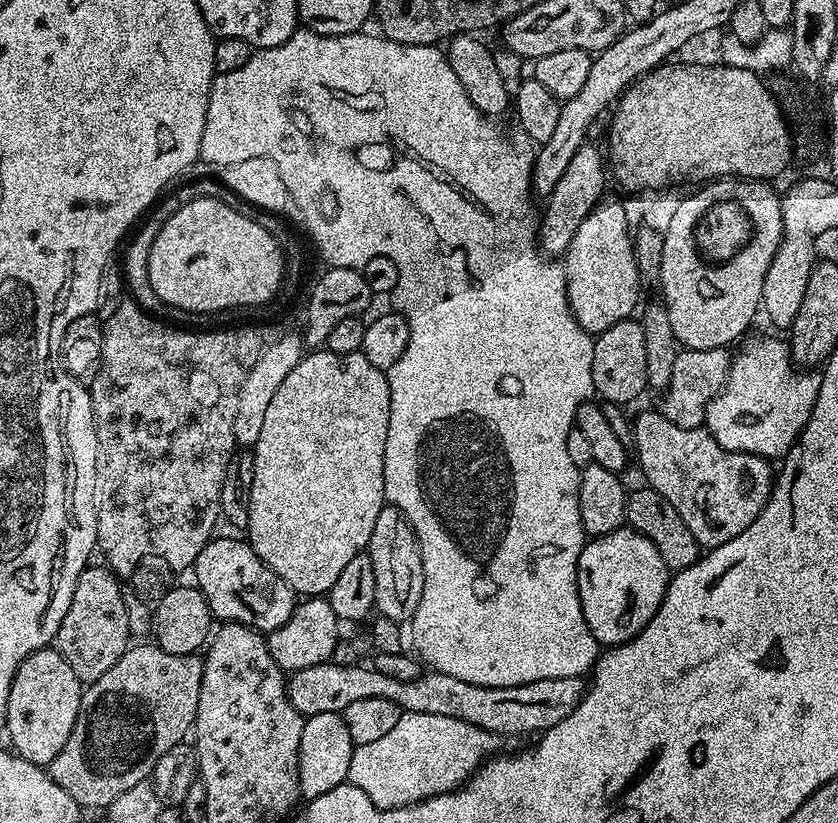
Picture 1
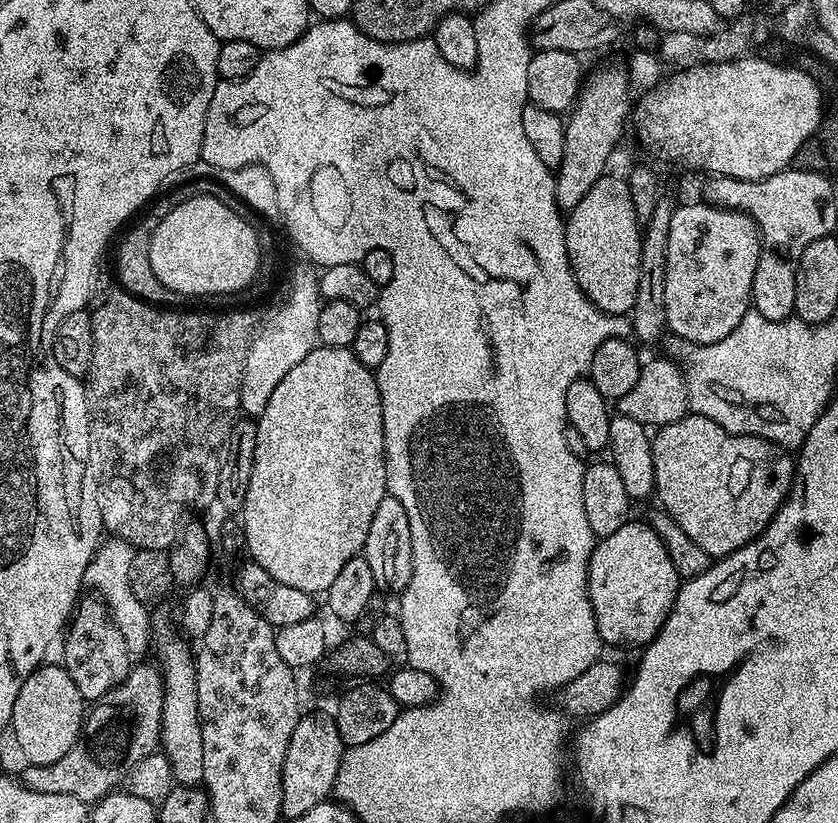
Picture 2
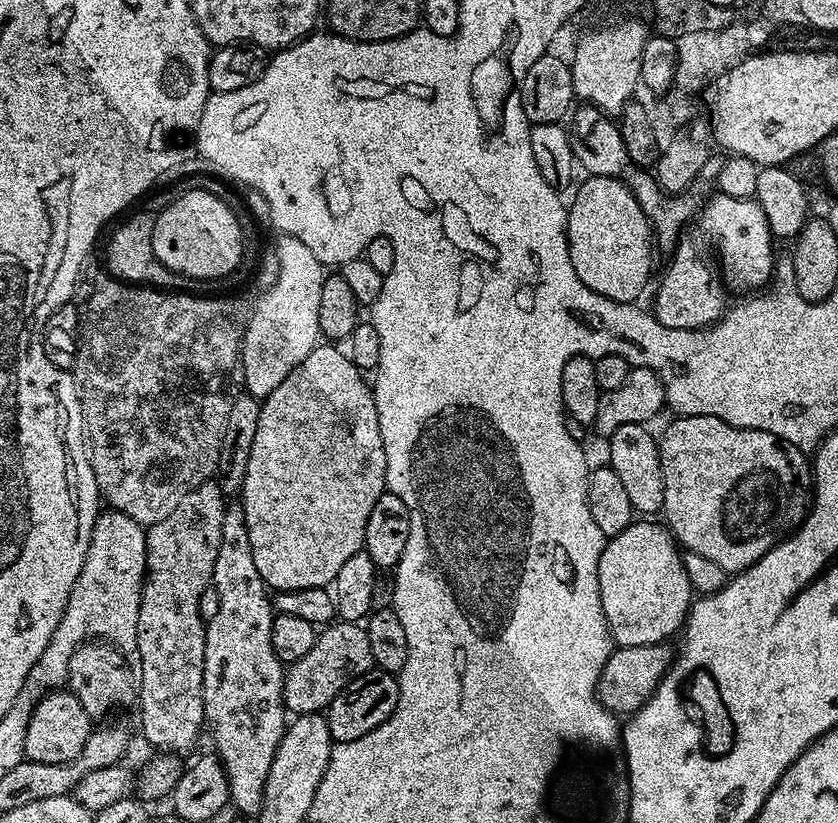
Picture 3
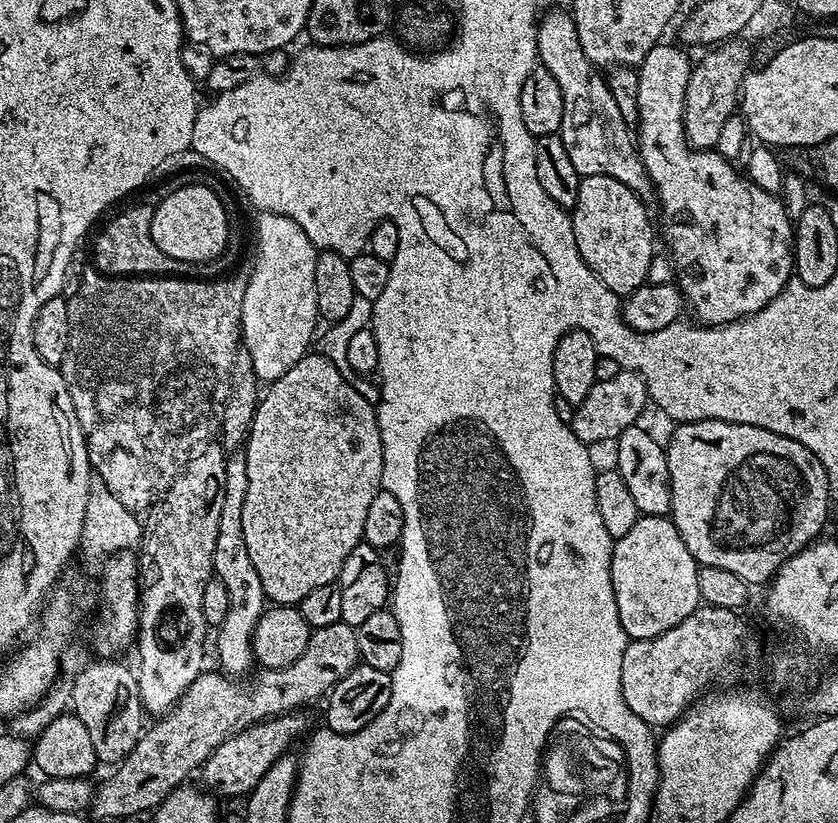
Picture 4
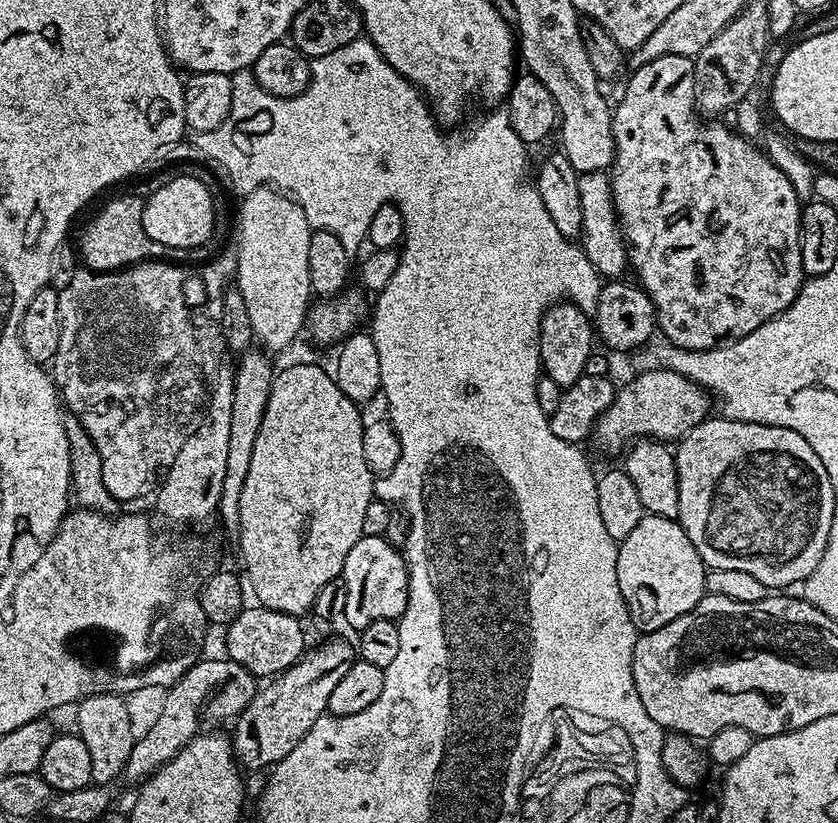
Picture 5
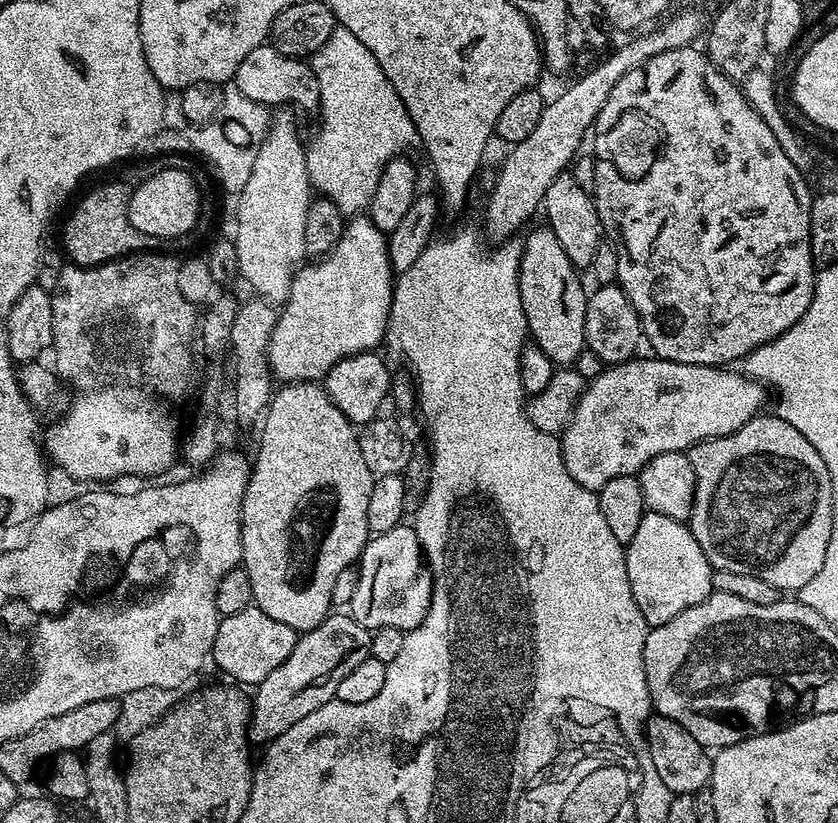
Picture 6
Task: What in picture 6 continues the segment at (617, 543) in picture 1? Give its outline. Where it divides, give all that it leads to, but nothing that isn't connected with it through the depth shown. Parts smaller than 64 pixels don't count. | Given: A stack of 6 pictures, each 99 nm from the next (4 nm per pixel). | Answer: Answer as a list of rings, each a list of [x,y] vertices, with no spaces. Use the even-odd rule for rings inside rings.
[[[645,511],[638,531],[626,546],[624,561],[630,578],[630,594],[634,594],[634,602],[650,626],[670,622],[670,618],[682,614],[682,610],[690,610],[690,606],[698,606],[698,602],[714,591],[713,566],[706,554],[702,554],[702,546],[698,546],[691,527],[666,518],[666,514]]]

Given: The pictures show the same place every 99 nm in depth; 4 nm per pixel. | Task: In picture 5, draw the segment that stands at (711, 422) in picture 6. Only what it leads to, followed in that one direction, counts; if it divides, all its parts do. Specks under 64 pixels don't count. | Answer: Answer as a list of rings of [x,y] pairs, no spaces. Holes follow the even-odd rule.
[[[649,368],[639,374],[641,376],[634,377],[629,384],[621,383],[617,387],[616,396],[596,423],[594,440],[612,452],[619,453],[625,446],[641,438],[661,442],[679,441],[681,436],[709,415],[709,393],[689,376],[683,376],[669,368]]]

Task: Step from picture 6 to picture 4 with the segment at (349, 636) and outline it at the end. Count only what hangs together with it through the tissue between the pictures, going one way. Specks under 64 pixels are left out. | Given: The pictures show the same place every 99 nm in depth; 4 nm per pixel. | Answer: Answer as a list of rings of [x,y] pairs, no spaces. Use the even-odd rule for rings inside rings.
[[[289,714],[287,716],[273,716],[267,720],[259,720],[256,724],[244,728],[235,736],[226,738],[222,746],[206,758],[206,762],[199,769],[198,776],[204,779],[203,787],[214,790],[215,795],[220,798],[231,796],[247,797],[248,793],[258,786],[262,774],[278,762],[278,758],[289,755],[292,743],[303,734],[309,731],[308,720],[304,714]]]

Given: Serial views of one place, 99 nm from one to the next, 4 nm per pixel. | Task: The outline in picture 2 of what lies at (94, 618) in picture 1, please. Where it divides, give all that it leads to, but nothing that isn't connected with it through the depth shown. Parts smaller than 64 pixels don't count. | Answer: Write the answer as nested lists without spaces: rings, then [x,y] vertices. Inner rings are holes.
[[[84,598],[77,603],[70,617],[70,623],[63,633],[64,660],[62,659],[62,666],[68,671],[70,678],[74,678],[74,686],[78,686],[78,694],[82,694],[85,701],[99,702],[109,690],[117,688],[126,679],[129,670],[132,669],[134,657],[126,646],[126,638],[122,630],[118,630],[118,626],[112,621],[112,615],[108,613],[107,607],[99,599],[91,599]]]

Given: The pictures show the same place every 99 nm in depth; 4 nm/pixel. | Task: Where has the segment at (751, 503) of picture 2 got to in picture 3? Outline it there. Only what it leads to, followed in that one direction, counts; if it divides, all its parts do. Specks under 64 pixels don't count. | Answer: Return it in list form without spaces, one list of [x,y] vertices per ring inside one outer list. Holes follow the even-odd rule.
[[[676,416],[673,424],[659,437],[660,461],[662,462],[662,478],[664,479],[664,510],[663,519],[670,529],[677,545],[681,549],[702,554],[702,558],[710,558],[722,570],[735,574],[746,570],[758,558],[765,556],[770,549],[779,544],[785,536],[793,533],[804,521],[810,511],[810,493],[814,487],[809,457],[798,446],[770,434],[766,430],[750,430],[749,428],[735,428],[713,416]]]

